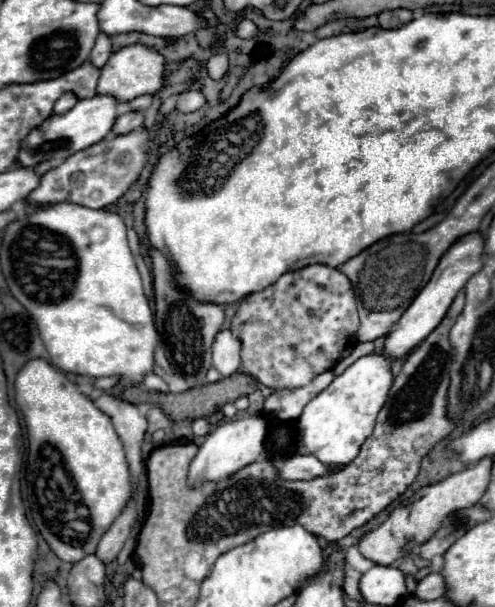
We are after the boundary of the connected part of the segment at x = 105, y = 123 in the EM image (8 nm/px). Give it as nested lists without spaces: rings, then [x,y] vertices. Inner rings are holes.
[[[104,94],[88,100],[78,100],[78,104],[70,112],[66,112],[64,116],[50,116],[26,136],[18,154],[18,162],[24,168],[34,168],[44,160],[64,160],[74,152],[80,152],[104,140],[106,134],[112,132],[116,118],[118,118],[118,102],[112,96]]]

